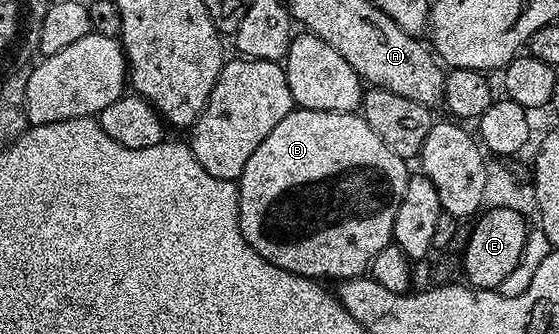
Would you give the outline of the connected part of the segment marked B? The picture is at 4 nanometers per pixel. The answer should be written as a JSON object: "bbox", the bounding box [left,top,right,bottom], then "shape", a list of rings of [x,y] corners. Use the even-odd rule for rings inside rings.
{"bbox":[240,109,408,281],"shape":[[[293,109],[270,129],[270,137],[250,153],[250,161],[246,161],[240,174],[242,237],[270,265],[278,265],[278,269],[317,281],[359,279],[371,268],[374,257],[393,242],[394,217],[402,193],[408,188],[408,167],[370,129],[363,114]]]}

